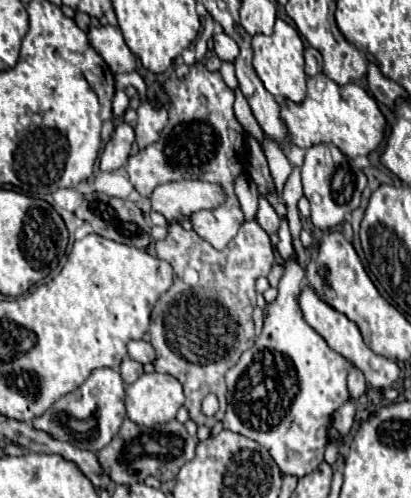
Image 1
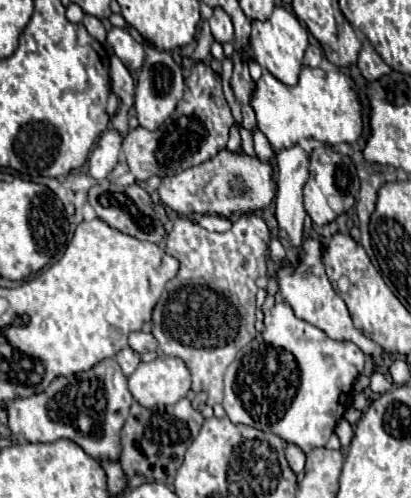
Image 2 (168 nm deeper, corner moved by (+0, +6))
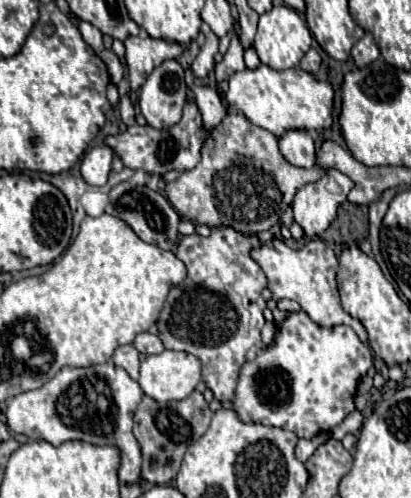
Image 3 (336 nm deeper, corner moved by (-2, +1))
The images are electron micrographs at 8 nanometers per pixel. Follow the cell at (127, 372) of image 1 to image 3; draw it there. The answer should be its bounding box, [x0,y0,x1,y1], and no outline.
[113,344,139,380]

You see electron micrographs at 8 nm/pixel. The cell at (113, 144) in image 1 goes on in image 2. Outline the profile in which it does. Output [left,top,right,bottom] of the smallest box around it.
[89,129,123,181]

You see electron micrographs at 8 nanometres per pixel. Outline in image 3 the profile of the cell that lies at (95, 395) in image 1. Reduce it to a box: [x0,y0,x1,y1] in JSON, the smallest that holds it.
[7,362,143,482]

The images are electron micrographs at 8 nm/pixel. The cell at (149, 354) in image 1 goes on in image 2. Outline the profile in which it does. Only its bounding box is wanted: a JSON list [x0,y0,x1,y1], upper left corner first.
[129,333,157,353]

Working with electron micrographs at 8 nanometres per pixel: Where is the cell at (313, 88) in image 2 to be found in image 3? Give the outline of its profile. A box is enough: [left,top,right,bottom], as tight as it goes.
[227,64,335,138]

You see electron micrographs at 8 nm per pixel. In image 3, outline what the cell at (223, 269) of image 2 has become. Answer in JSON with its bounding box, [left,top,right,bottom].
[157,228,267,402]

